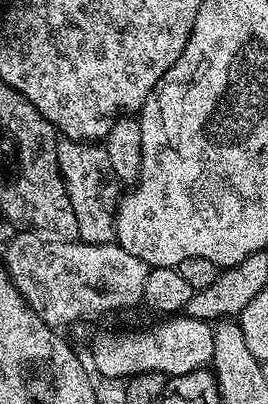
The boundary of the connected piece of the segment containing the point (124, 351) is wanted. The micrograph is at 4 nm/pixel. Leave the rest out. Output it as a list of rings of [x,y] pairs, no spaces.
[[[183,314],[164,318],[153,328],[141,332],[120,332],[111,336],[104,332],[92,344],[91,367],[101,372],[108,380],[123,381],[143,372],[161,372],[163,376],[173,377],[207,369],[214,354],[213,325],[206,320],[190,318]]]

